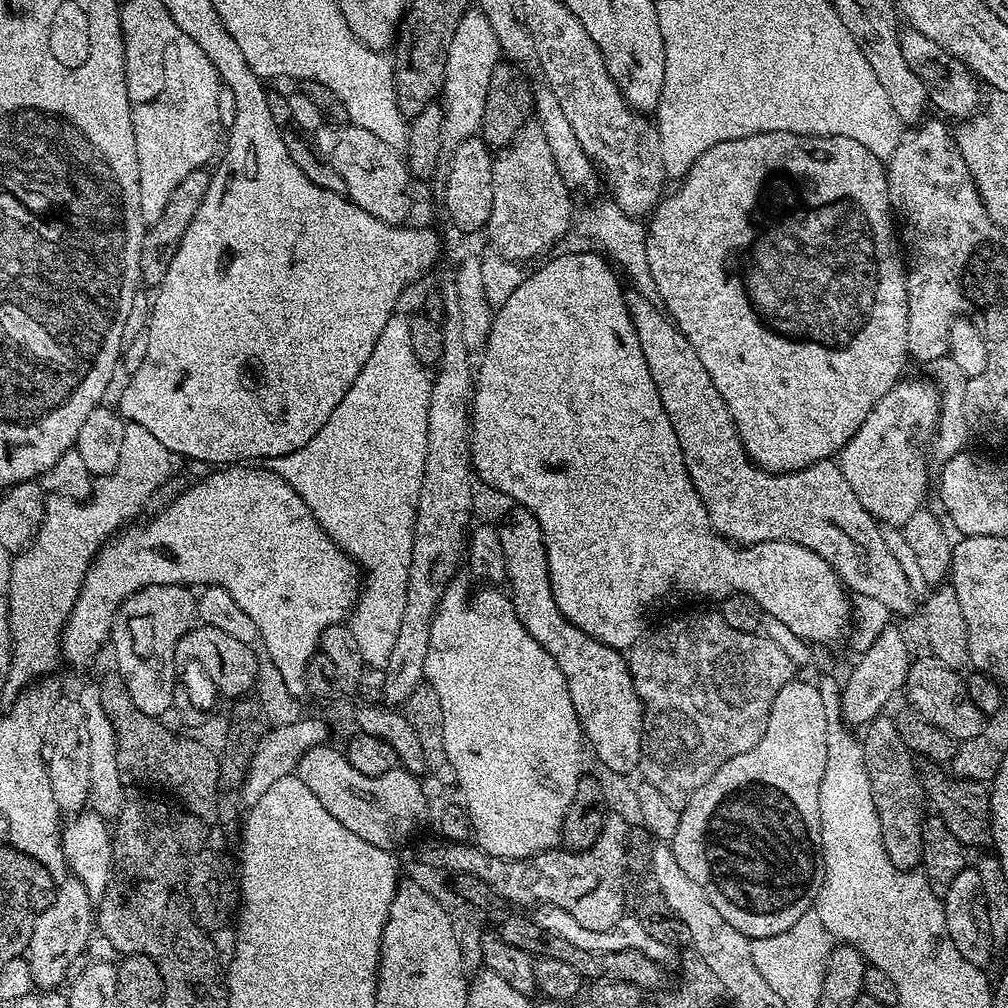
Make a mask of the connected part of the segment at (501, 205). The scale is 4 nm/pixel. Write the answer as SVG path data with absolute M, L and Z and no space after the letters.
M525 124L514 142L493 159L492 177L494 206L486 225L486 233L492 239L491 247L505 259L515 262L539 261L547 257L553 251L551 248L567 234L568 227L571 224L573 227L574 196L566 182L562 182L558 166L554 166L550 145L546 142L546 134L542 134L540 124Z

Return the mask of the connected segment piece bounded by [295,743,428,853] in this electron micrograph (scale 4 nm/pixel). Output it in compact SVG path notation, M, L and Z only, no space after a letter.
M327 743L306 750L300 760L295 775L326 806L326 810L350 834L358 834L362 842L378 846L382 850L395 853L403 844L413 843L412 835L424 824L428 816L428 796L417 777L402 767L390 770L381 776L367 776L350 766L347 755L336 748L328 748Z

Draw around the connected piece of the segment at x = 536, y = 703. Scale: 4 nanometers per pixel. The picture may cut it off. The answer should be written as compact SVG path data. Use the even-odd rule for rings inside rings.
M457 578L448 585L444 597L436 608L436 617L430 626L430 648L426 654L424 674L427 683L431 684L432 689L438 694L438 702L442 702L442 742L446 746L446 758L452 767L452 776L460 783L460 792L464 795L462 803L468 810L475 843L482 851L489 852L492 856L501 856L504 860L528 860L560 844L562 822L566 818L566 810L570 810L574 790L578 790L578 782L582 775L580 763L584 760L586 741L584 733L580 730L574 702L570 702L570 690L566 686L566 678L562 678L562 670L558 670L558 662L554 662L554 658L550 658L550 654L542 650L542 646L538 646L531 640L526 626L518 622L518 614L514 610L511 599L503 591L500 593L500 590L492 586L481 587L481 592L471 596L462 580ZM508 642L518 642L516 648L519 654L508 656L503 662L500 659L500 649L506 649Z

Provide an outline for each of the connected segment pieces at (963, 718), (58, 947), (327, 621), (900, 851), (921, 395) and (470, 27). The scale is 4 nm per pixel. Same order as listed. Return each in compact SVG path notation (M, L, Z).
M931 654L923 655L920 657L917 655L908 668L907 703L931 724L950 734L957 742L974 738L986 716L972 700L965 677L957 669L947 668L945 664L938 662L938 658Z
M74 878L65 879L57 887L56 896L50 902L50 906L46 906L44 913L34 922L34 934L30 934L26 959L30 966L33 985L40 990L59 989L59 984L68 980L68 971L72 965L77 963L81 959L80 955L87 950L92 932L94 936L94 902L90 894L86 894L86 886L82 886L82 882Z
M220 466L215 470L209 471L208 475L202 479L189 483L189 488L173 502L169 508L164 508L149 524L144 524L141 528L132 528L136 526L128 526L123 530L117 531L111 538L105 540L100 551L97 552L92 560L92 565L88 568L86 578L80 587L80 593L76 599L76 607L70 610L68 621L64 624L64 629L60 631L60 656L68 664L73 664L76 668L84 668L96 655L100 652L100 647L109 643L112 634L112 621L115 620L118 610L124 605L132 595L138 590L149 588L150 586L158 586L159 584L182 584L185 586L207 586L217 584L222 586L222 590L230 590L230 594L234 597L234 602L238 602L238 606L242 606L242 610L246 610L246 614L250 614L250 619L254 621L254 626L258 626L260 631L259 643L264 644L264 648L268 651L268 656L272 659L271 667L278 673L282 674L282 682L286 686L286 690L290 690L290 694L300 698L305 695L306 685L304 683L304 671L310 662L310 658L317 655L320 646L320 636L330 626L335 624L344 624L352 615L352 609L356 607L356 600L362 591L362 573L355 560L351 556L347 556L345 552L341 552L340 548L326 534L326 530L322 530L322 526L318 526L318 522L314 518L312 511L306 506L306 502L302 502L302 498L298 498L298 494L288 483L278 474L274 474L264 466Z
M891 715L877 716L867 724L863 732L866 774L870 778L870 790L874 806L878 810L878 822L886 854L898 870L906 872L919 869L922 864L922 826L926 819L926 793L921 777L916 777L917 761L906 742L902 742L902 734L898 734L898 726Z
M901 378L889 392L866 414L866 422L858 426L854 438L846 442L846 446L838 453L838 463L846 482L850 482L850 490L858 494L858 502L866 506L873 520L889 528L903 529L906 522L915 512L925 507L924 499L928 496L928 464L916 445L916 428L931 433L937 427L940 417L941 391L931 379L908 380Z
M469 7L458 22L458 30L454 30L454 38L446 54L446 78L442 93L442 142L445 153L450 154L462 142L479 133L482 114L486 110L486 90L490 90L490 74L494 74L494 66L501 60L502 53L494 29L490 26L490 18L486 18L479 7Z

